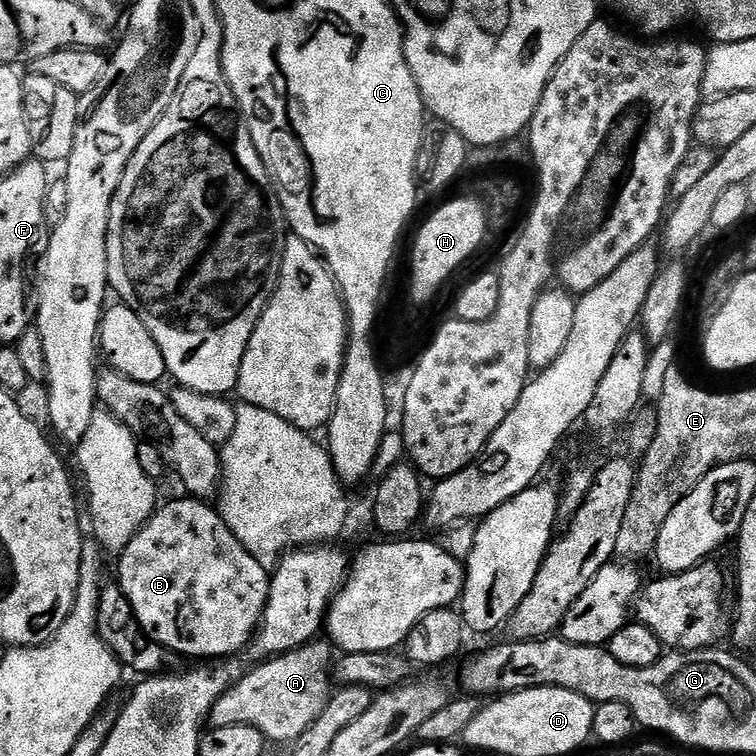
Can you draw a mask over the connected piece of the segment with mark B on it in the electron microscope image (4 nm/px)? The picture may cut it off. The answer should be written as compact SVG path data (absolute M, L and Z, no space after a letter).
M200 498L183 499L172 500L169 504L161 503L153 511L147 523L136 533L136 536L130 538L117 559L120 560L116 564L116 576L120 579L117 580L118 587L124 591L124 597L130 602L132 617L136 619L137 625L152 643L169 648L174 654L180 655L181 652L184 656L224 656L227 652L234 651L248 635L248 639L253 635L254 629L257 627L264 611L264 603L268 601L270 572L269 569L264 569L267 567L258 558L254 558L248 553L246 546L242 546L242 542L238 542L238 538L234 538L230 526L226 526L226 522L221 518L219 511L213 505L211 508L208 502Z

